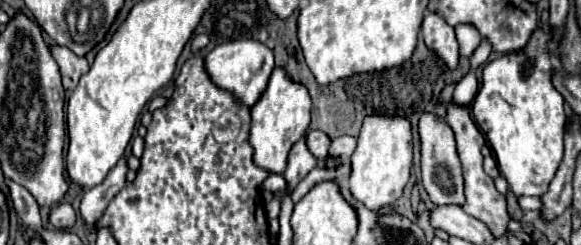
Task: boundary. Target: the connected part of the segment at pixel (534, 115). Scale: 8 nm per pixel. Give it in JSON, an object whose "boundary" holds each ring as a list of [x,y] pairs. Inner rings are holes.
{"boundary":[[[535,29],[525,49],[507,53],[483,69],[481,89],[471,105],[471,115],[493,149],[497,167],[511,191],[521,197],[541,197],[563,159],[565,111],[563,97],[553,89],[553,63],[549,53],[551,29]]]}

